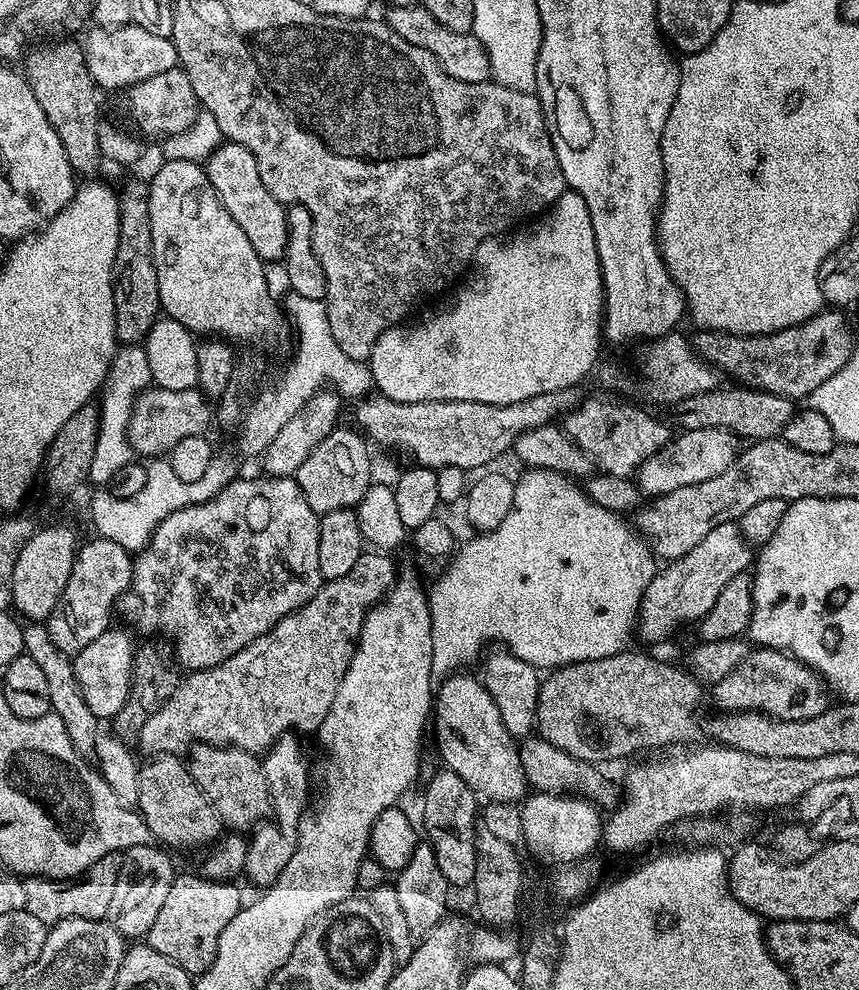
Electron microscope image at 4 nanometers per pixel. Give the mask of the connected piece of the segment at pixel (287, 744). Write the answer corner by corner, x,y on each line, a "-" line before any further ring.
289,734
287,736
281,736
280,739
277,740
276,743
273,744
267,752
263,753
262,756
262,763
264,765
264,777
266,778
266,782
268,783
268,791
270,793
270,805
272,804
273,820
270,821
269,824
267,824
267,822
261,823
259,827
257,827
255,831
251,833
250,839
248,840
248,849
246,850
246,862
244,863
243,871
243,875
245,877
249,876
249,878
252,879
254,883
260,884
259,886
267,886
274,883
274,881
279,878
280,871
286,866
286,862
290,862
290,858
294,854
294,850
296,849
296,843
298,842
298,834
300,833
300,819
302,819
306,809
309,807
310,804
310,796
308,800
308,760
306,757
304,757
303,746
300,745
294,737
295,735
292,734

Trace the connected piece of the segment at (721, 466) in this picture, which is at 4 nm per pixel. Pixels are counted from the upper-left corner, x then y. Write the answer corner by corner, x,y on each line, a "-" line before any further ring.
689,428
679,434
681,436
677,440
675,437
665,448
658,450
658,454
646,458
643,466
640,467
640,471
635,473
634,481
636,487
640,489
645,497
665,496
682,486
706,482
706,478
718,478
718,474
722,474
736,463
736,458
742,451
741,437
734,432
726,431
724,428

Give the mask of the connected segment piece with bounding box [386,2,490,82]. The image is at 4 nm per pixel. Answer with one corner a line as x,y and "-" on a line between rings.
418,2
410,6
391,6
387,11
386,23
390,30
394,30
398,38
406,38
410,46
422,46
422,50
434,54
440,68
450,74
450,78
458,78
462,82
482,82
489,79
490,62
484,44
478,42
478,38
471,32
446,30
446,26
442,26
442,22
434,22
434,18
430,18
430,10
426,10

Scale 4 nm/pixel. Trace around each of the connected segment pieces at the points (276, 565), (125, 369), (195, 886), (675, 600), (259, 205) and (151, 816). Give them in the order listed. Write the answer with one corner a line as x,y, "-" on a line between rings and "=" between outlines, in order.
260,474
257,480
243,480
243,478
232,480
214,498
194,506
186,506
182,510
174,510
174,514
170,514
170,518
166,518
166,522
162,522
158,526
158,530
154,530
147,546
141,552
135,553
132,562
132,584
121,594
115,611
118,613
119,619
121,616
125,620
123,623
133,633
141,632
144,636
172,636
173,642
176,643
177,661
175,660
175,663
181,669
184,667
188,668
184,670
201,672
203,668
218,666
222,662
226,662
226,658
238,654
238,650
242,650
247,644
269,632
275,624
282,622
282,618
286,618
294,610
298,610
306,602
310,602
310,598
316,596
316,591
319,590
322,583
318,570
319,529
320,516
314,510
310,510
310,502
306,502
302,490
293,477
=
121,347
108,368
108,379
102,385
102,395
98,400
100,429
98,442
94,446
94,460
90,462
88,471
88,480
96,483
96,486
114,478
115,472
133,459
132,447
128,445
128,419
132,413
132,401
152,383
150,366
147,365
147,356
143,347
=
202,874
177,875
166,894
158,918
154,918
154,926
150,926
146,942
158,950
158,954
182,966
182,970
190,974
205,972
210,962
214,962
222,930
230,926
230,918
234,918
234,914
241,910
242,899
236,886
223,880
207,880
=
739,523
714,526
694,550
682,554
682,558
667,561
646,586
639,607
638,636
648,644
660,644
675,628
683,624
695,625
708,613
710,606
714,606
726,582
748,572
753,564
753,545
741,538
=
221,142
208,155
203,170
210,178
210,186
216,191
216,197
222,202
226,214
238,222
250,246
254,246
254,254
258,254
258,258
265,262
283,261
288,237
288,214
285,205
274,198
274,194
270,194
270,190
266,190
262,183
262,174
258,174
258,162
254,162
254,154
250,154
250,150
241,144
=
156,754
151,758
149,764
140,764
138,811
150,826
153,841
169,849
203,849
211,845
221,835
222,825
214,806
194,782
189,765
176,754

